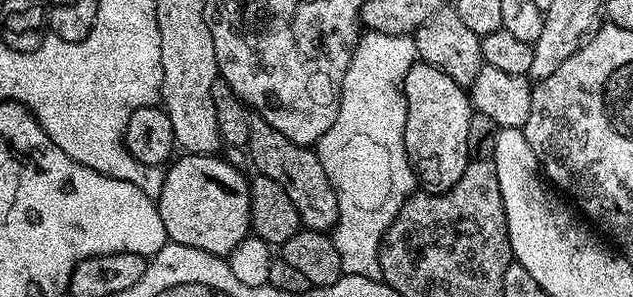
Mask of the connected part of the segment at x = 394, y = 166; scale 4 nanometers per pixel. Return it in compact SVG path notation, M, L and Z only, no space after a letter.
M366 30L358 39L358 46L354 49L352 60L348 64L348 72L344 72L344 84L342 85L342 95L340 96L340 108L336 112L336 120L332 124L332 128L328 128L328 132L324 132L324 136L320 136L320 140L316 144L318 151L318 159L320 164L324 164L324 172L328 172L328 180L332 184L332 188L336 192L336 204L338 205L338 225L333 231L332 237L336 244L336 252L340 252L340 264L342 265L343 274L351 274L352 276L364 276L365 278L381 279L382 269L380 268L380 260L378 253L382 247L382 237L388 232L388 228L392 224L392 220L396 220L396 216L400 212L400 208L410 198L411 194L416 190L416 179L414 170L410 166L410 161L406 155L404 148L404 124L406 123L406 97L402 89L404 88L404 76L408 76L408 68L412 68L418 58L418 49L414 43L413 37L409 34L389 34L388 32L380 32L379 30Z

